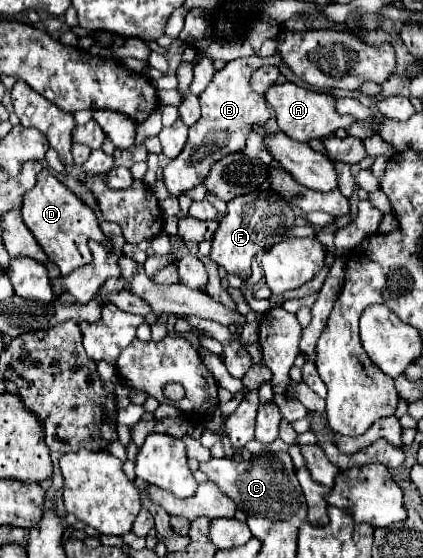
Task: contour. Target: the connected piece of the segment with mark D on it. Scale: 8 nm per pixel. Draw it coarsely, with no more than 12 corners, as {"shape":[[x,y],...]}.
{"shape":[[47,168],[23,220],[61,276],[105,244],[97,216]]}

